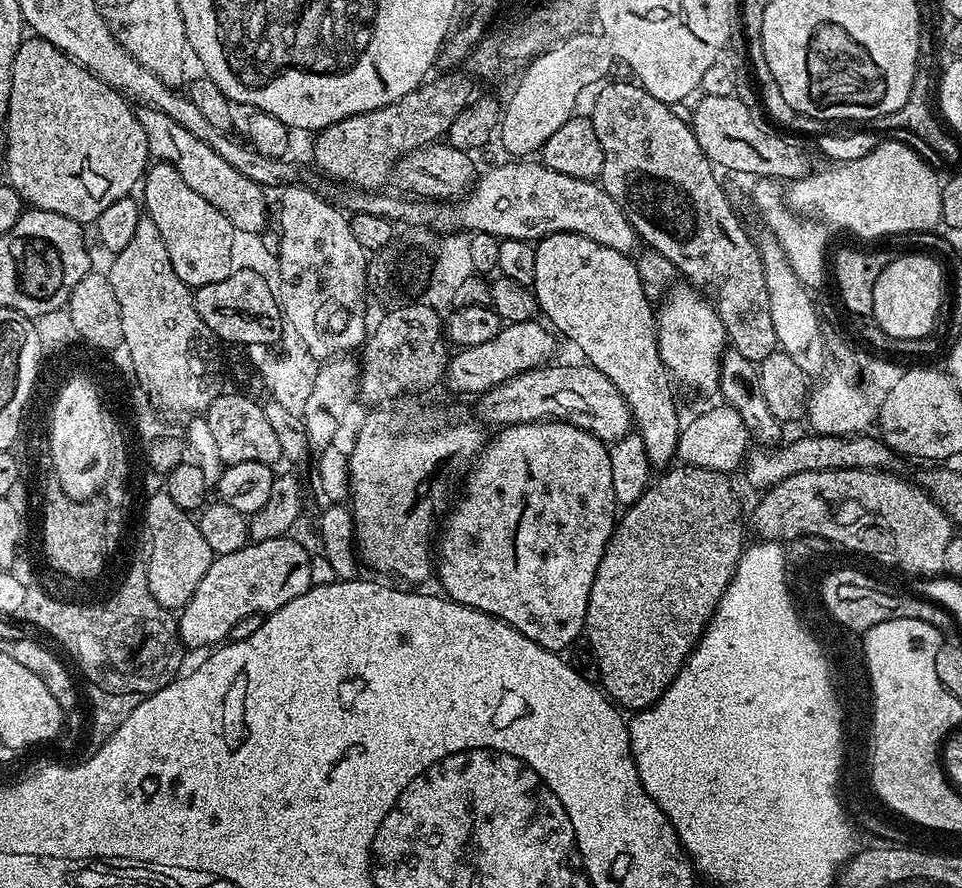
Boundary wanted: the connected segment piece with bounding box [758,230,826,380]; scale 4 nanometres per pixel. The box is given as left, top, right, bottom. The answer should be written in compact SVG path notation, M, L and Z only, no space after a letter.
M767 230L761 231L761 233L761 236L758 236L758 247L766 274L766 290L770 298L770 318L774 318L777 345L801 367L805 376L812 380L817 379L823 375L825 368L826 335L824 336L824 330L820 326L820 320L816 314L816 304L812 301L813 293L805 288L803 282L795 276L782 246L776 241L775 236Z

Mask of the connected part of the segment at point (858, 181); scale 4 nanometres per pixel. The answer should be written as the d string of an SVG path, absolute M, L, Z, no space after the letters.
M881 139L876 148L866 154L866 158L836 162L824 167L828 168L821 172L813 170L801 180L791 181L790 198L800 206L801 213L815 214L833 229L849 228L856 236L896 236L899 232L924 232L941 223L941 177L936 177L935 170L910 145L900 140Z

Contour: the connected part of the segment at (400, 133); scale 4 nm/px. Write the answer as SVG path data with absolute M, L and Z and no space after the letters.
M453 70L437 75L437 80L429 79L398 102L357 116L348 116L329 128L319 129L317 136L320 137L312 148L312 156L317 164L315 167L320 167L330 179L336 180L332 182L344 186L383 189L384 183L387 180L389 183L393 175L394 166L407 152L447 137L455 116L470 104L474 96L473 81L467 75L464 77L459 74L459 71Z

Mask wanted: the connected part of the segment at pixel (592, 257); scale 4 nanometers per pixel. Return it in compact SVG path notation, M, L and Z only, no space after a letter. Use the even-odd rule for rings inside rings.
M555 232L536 244L534 282L530 287L536 293L536 303L543 319L561 337L564 335L584 355L581 357L587 363L602 370L602 374L606 374L606 378L610 378L610 382L618 386L622 398L632 412L635 431L640 433L642 444L646 446L649 465L653 469L663 469L671 465L674 456L669 449L674 450L678 446L682 419L680 420L679 414L676 413L676 402L672 398L674 377L662 362L658 350L654 304L643 293L642 278L636 269L635 259L618 250L610 250L610 246L602 246L582 234ZM656 432L660 436L668 432L669 453L662 445L656 444Z

